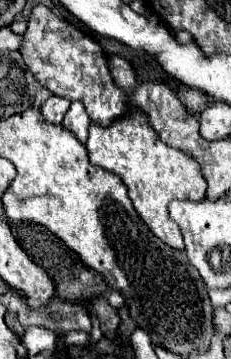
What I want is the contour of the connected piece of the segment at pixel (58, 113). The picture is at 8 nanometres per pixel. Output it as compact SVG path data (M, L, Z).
M50 96L40 110L42 110L46 122L50 122L50 124L62 124L62 118L68 112L68 106L70 106L70 100L60 98L60 96Z

